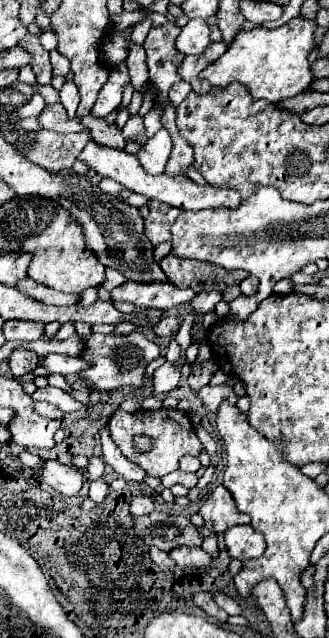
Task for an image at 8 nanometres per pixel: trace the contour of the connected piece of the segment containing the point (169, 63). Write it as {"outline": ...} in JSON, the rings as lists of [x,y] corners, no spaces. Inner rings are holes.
{"outline":[[[166,22],[160,28],[152,28],[144,42],[150,82],[160,86],[160,94],[168,94],[170,88],[180,82],[178,66],[184,60],[184,54],[176,50],[178,34],[180,28],[174,22]]]}

